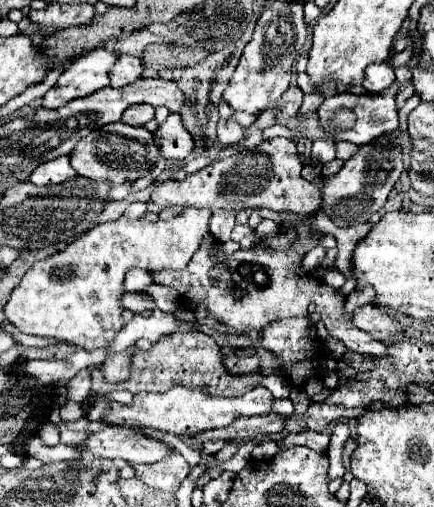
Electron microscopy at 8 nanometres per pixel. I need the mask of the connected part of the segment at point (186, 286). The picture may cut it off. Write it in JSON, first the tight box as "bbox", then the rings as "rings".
{"bbox":[152,216,386,355],"rings":[[[309,216],[303,219],[304,225],[312,231],[310,239],[300,239],[294,225],[286,225],[286,233],[278,233],[272,239],[264,239],[250,249],[238,249],[224,259],[224,255],[216,255],[220,243],[208,233],[202,239],[200,249],[194,253],[190,267],[180,271],[162,269],[152,271],[152,279],[158,285],[168,285],[176,289],[178,301],[184,305],[198,307],[204,305],[218,323],[236,331],[238,335],[246,335],[252,329],[260,331],[268,323],[290,319],[290,317],[308,317],[308,305],[314,303],[316,311],[322,315],[322,323],[330,331],[334,339],[340,339],[348,349],[366,353],[366,355],[382,355],[386,345],[372,339],[368,333],[354,327],[354,323],[344,313],[344,297],[336,293],[336,289],[316,281],[312,275],[304,277],[302,257],[314,245],[320,243],[320,233],[313,230],[309,224]]]}

